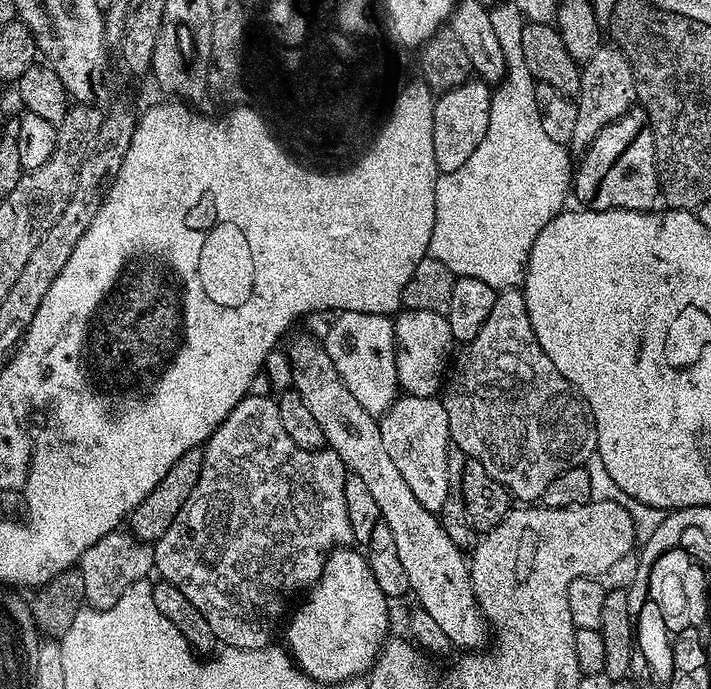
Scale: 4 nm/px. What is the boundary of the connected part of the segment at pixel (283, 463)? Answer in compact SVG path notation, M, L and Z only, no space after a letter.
M271 395L245 396L244 400L238 402L238 406L234 406L234 410L230 410L230 414L216 427L216 433L206 441L203 449L202 472L198 474L198 482L194 482L194 490L190 490L190 498L182 502L182 510L178 510L178 518L170 522L170 530L166 530L166 534L162 534L162 538L154 545L154 568L157 573L160 571L161 581L173 584L175 588L182 590L182 594L186 594L189 602L198 606L198 614L202 614L202 618L210 622L210 630L221 645L230 648L266 648L273 643L272 635L275 634L280 619L282 624L289 611L288 603L296 595L299 597L305 590L311 589L312 585L320 580L320 575L324 573L324 564L332 552L353 543L350 518L346 518L346 490L344 489L346 469L342 458L338 458L336 452L331 450L311 452L302 450L302 446L294 446L294 438L286 434L286 429L282 426L282 417L278 415L276 400Z

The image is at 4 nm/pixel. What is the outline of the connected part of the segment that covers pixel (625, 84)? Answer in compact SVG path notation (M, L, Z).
M602 46L590 59L583 61L580 69L580 93L574 99L578 119L574 125L570 148L573 153L580 154L594 142L594 138L598 138L598 134L602 134L607 124L622 118L622 114L626 114L637 103L632 67L619 48Z

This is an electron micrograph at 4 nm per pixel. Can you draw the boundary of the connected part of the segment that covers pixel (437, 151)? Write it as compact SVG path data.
M471 78L456 89L450 89L435 97L434 106L434 162L441 173L458 170L463 166L466 158L478 150L478 142L486 138L486 126L490 126L490 102L492 101L493 89L479 78Z

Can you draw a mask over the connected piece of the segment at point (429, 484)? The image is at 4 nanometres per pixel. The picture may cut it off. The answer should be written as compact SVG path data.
M401 395L379 417L378 423L382 442L394 466L398 466L398 474L406 478L406 486L410 486L414 498L418 498L426 510L439 514L450 490L450 474L446 466L450 437L443 399L436 396Z

